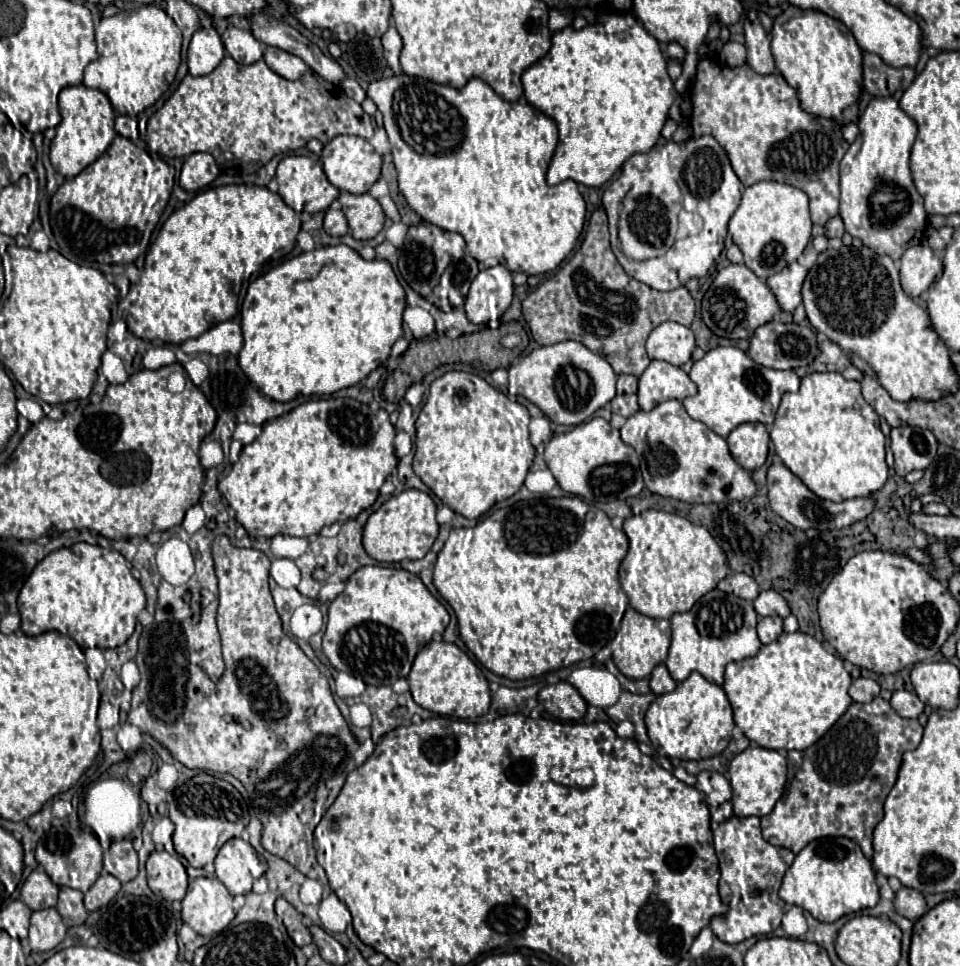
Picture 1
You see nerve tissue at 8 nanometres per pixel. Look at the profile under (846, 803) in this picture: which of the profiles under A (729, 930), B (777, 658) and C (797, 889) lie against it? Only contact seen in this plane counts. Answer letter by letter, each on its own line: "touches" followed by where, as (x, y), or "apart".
A: touches (770, 842)
B: touches (830, 728)
C: touches (838, 836)

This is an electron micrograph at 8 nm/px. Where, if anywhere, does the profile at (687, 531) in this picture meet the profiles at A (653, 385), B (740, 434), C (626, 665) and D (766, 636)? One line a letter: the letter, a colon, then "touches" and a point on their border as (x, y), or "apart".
A: apart
B: apart
C: touches (645, 614)
D: apart

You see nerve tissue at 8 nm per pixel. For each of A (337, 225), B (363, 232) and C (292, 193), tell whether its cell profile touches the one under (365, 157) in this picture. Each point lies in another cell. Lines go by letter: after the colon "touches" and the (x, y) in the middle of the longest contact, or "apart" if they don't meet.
A: apart
B: touches (352, 192)
C: touches (327, 176)

